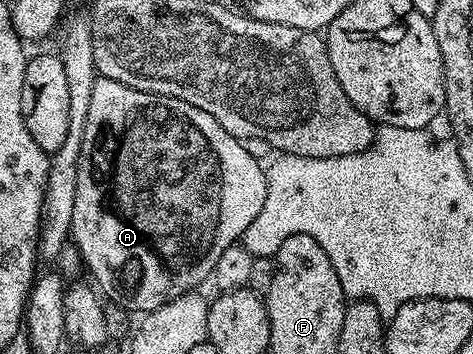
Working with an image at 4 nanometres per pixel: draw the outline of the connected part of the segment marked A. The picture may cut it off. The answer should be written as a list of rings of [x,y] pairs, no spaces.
[[[95,79],[92,102],[88,102],[88,122],[84,122],[84,142],[78,163],[76,202],[72,206],[70,236],[73,247],[77,248],[82,255],[85,271],[94,275],[93,283],[97,285],[101,295],[107,301],[121,304],[131,313],[145,314],[185,296],[187,292],[201,289],[201,284],[205,280],[207,283],[213,277],[216,262],[220,262],[220,254],[224,254],[228,246],[239,243],[242,232],[248,230],[248,226],[252,226],[252,218],[260,214],[260,206],[264,206],[265,197],[266,174],[263,165],[256,158],[252,158],[252,154],[248,154],[245,143],[238,137],[228,134],[228,130],[224,130],[224,126],[220,126],[220,122],[216,122],[212,114],[188,102],[180,102],[180,98],[141,92],[115,80]]]

